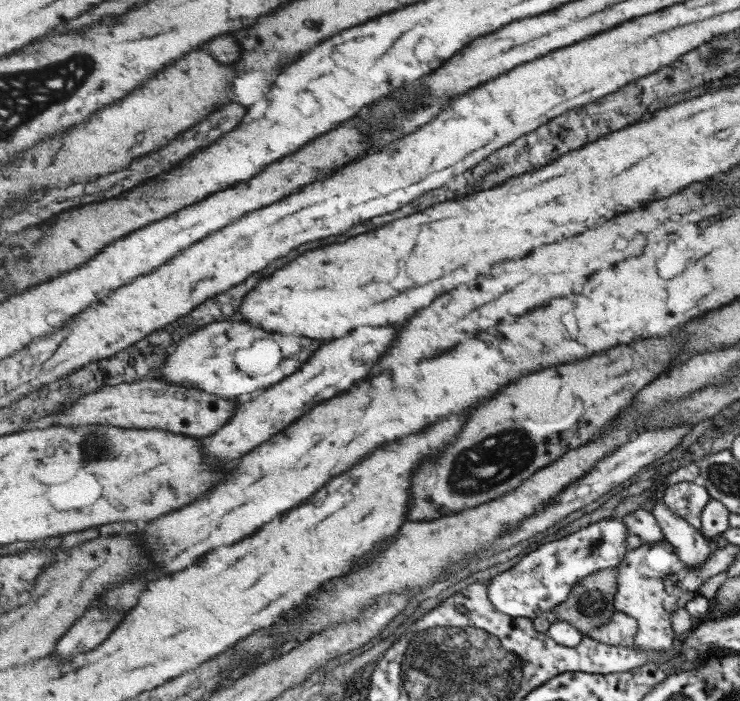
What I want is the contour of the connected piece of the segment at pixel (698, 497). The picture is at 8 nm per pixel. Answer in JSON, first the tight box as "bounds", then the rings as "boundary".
{"bounds":[662,482,712,533],"boundary":[[[683,482],[668,486],[662,495],[673,513],[687,519],[699,533],[703,533],[702,513],[712,500],[707,488],[694,482]]]}

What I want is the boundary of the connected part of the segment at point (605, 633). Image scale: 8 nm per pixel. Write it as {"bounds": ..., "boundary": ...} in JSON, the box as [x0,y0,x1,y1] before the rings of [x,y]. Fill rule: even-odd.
{"bounds":[587,611,638,647],"boundary":[[[617,611],[607,624],[587,632],[587,636],[593,637],[603,644],[633,647],[638,625],[636,618],[625,612]]]}

